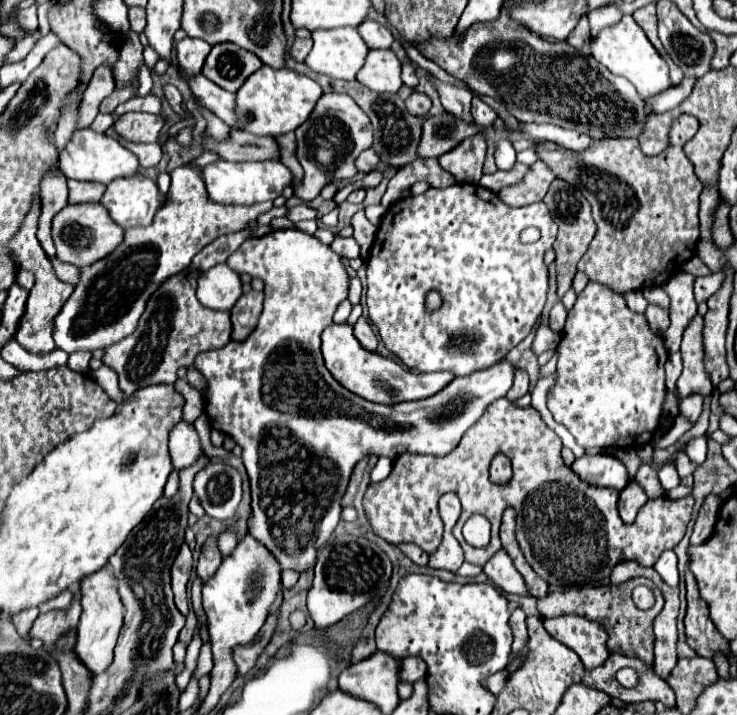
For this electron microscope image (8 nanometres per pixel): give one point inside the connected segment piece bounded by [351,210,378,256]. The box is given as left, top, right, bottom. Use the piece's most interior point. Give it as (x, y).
(364, 232)

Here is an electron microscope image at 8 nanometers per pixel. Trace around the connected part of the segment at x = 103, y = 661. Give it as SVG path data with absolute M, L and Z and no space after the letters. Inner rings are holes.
M107 566L89 574L89 578L81 582L81 606L83 606L83 612L81 612L81 620L77 628L75 652L79 660L97 676L111 664L113 648L123 624L123 604L117 594L117 580Z

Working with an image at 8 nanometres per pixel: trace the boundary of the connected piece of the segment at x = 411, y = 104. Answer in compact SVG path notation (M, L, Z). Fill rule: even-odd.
M413 92L407 100L405 100L405 106L407 110L413 114L413 116L427 116L429 108L431 108L431 100L427 94L421 94L421 92Z

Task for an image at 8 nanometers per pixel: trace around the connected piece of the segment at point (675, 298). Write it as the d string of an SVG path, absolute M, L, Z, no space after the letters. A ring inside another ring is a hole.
M679 272L677 276L673 276L663 286L665 292L671 296L671 308L669 308L671 310L671 326L663 334L663 340L665 340L665 346L667 346L669 352L679 352L683 330L687 328L689 320L697 312L693 284L695 284L695 276L693 274Z

